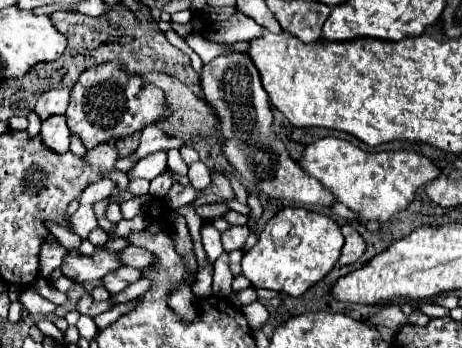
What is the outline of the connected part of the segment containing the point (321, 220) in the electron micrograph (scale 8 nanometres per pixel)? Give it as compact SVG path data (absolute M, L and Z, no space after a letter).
M282 207L264 227L258 243L242 259L242 275L254 285L288 293L304 295L312 285L326 277L336 265L344 237L340 225L328 215L306 211L302 207Z

